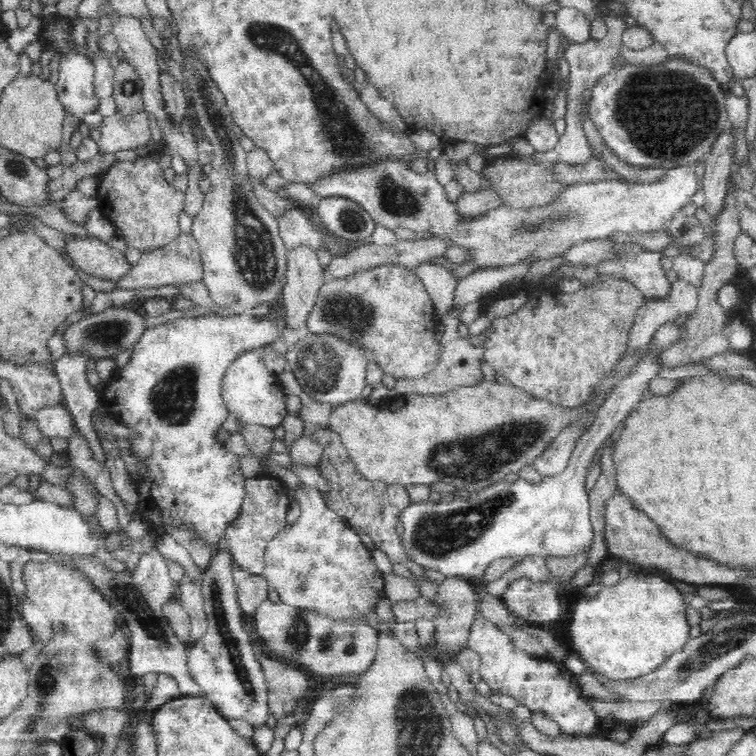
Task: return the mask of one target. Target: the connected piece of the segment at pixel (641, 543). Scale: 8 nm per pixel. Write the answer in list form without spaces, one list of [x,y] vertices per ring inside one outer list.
[[[616,492],[613,497],[610,497],[606,505],[605,539],[607,551],[611,557],[619,558],[630,564],[652,565],[658,572],[668,572],[673,577],[690,582],[690,584],[733,584],[737,579],[749,574],[748,571],[742,569],[736,569],[732,572],[726,567],[720,568],[712,561],[702,560],[694,554],[675,550],[660,535],[656,525],[648,518],[644,518],[644,514],[634,510],[632,504],[628,502],[628,498],[624,498],[620,492]]]

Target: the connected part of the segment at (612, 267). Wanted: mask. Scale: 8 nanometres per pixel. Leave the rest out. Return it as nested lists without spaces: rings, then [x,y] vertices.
[[[631,245],[631,258],[630,261],[622,262],[600,262],[595,267],[599,274],[606,275],[619,275],[628,279],[630,283],[638,287],[638,290],[644,294],[644,297],[650,302],[668,302],[674,296],[674,286],[670,284],[666,278],[665,271],[661,267],[661,254],[659,251],[644,251],[640,245]]]

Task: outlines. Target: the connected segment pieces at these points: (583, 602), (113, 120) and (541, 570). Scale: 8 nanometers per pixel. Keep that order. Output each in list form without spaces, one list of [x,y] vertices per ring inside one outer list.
[[[638,576],[618,581],[612,586],[604,585],[594,598],[580,599],[572,608],[569,622],[571,649],[582,659],[585,668],[595,678],[606,679],[610,683],[634,680],[660,668],[673,654],[682,650],[688,642],[689,624],[686,620],[684,597],[660,576],[641,579]]]
[[[141,112],[132,116],[112,114],[100,120],[98,152],[118,152],[132,150],[144,142],[151,141],[148,114]]]
[[[526,556],[516,559],[515,564],[508,568],[502,578],[485,586],[485,591],[501,596],[511,583],[517,580],[528,579],[533,583],[544,581],[546,578],[545,559],[540,556]]]

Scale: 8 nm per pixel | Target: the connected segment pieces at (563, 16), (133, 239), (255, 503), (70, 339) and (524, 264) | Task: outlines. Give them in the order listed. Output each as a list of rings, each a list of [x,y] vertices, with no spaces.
[[[570,6],[561,7],[555,12],[556,27],[564,38],[569,39],[579,47],[588,46],[591,43],[590,21],[583,12]]]
[[[139,157],[134,162],[118,161],[100,177],[97,198],[101,212],[110,220],[127,244],[149,252],[150,246],[159,248],[174,240],[180,233],[178,215],[183,210],[186,193],[164,179],[156,159]]]
[[[268,476],[247,479],[245,487],[247,495],[241,508],[241,516],[228,526],[224,541],[229,546],[235,564],[240,567],[240,570],[262,576],[265,567],[266,544],[270,542],[274,534],[280,532],[287,525],[286,512],[289,505],[287,489],[281,485],[278,479]]]
[[[107,307],[98,313],[92,313],[82,317],[78,322],[62,326],[60,339],[65,347],[64,356],[88,360],[112,359],[112,356],[118,356],[126,350],[134,349],[134,346],[140,342],[140,338],[147,330],[144,322],[144,314],[137,308],[125,307]]]
[[[526,258],[515,265],[505,267],[489,267],[476,270],[475,273],[457,281],[453,293],[453,307],[464,308],[470,302],[484,298],[484,294],[492,294],[492,290],[500,290],[500,286],[511,286],[512,282],[521,282],[535,258]]]

